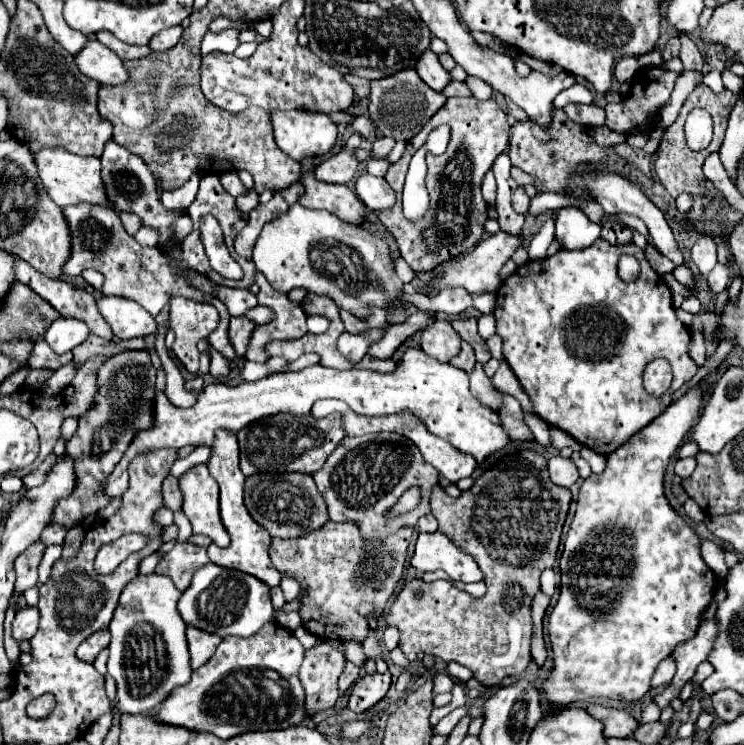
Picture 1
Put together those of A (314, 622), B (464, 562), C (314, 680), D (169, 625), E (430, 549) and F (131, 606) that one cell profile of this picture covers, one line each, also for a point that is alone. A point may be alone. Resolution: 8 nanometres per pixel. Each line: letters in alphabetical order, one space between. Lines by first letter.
A
B E
C
D F

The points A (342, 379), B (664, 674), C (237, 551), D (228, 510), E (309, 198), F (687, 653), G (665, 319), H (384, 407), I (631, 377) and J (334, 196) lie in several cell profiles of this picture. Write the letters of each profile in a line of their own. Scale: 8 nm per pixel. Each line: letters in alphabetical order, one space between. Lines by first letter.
A H
B
C D
E J
F
G I

